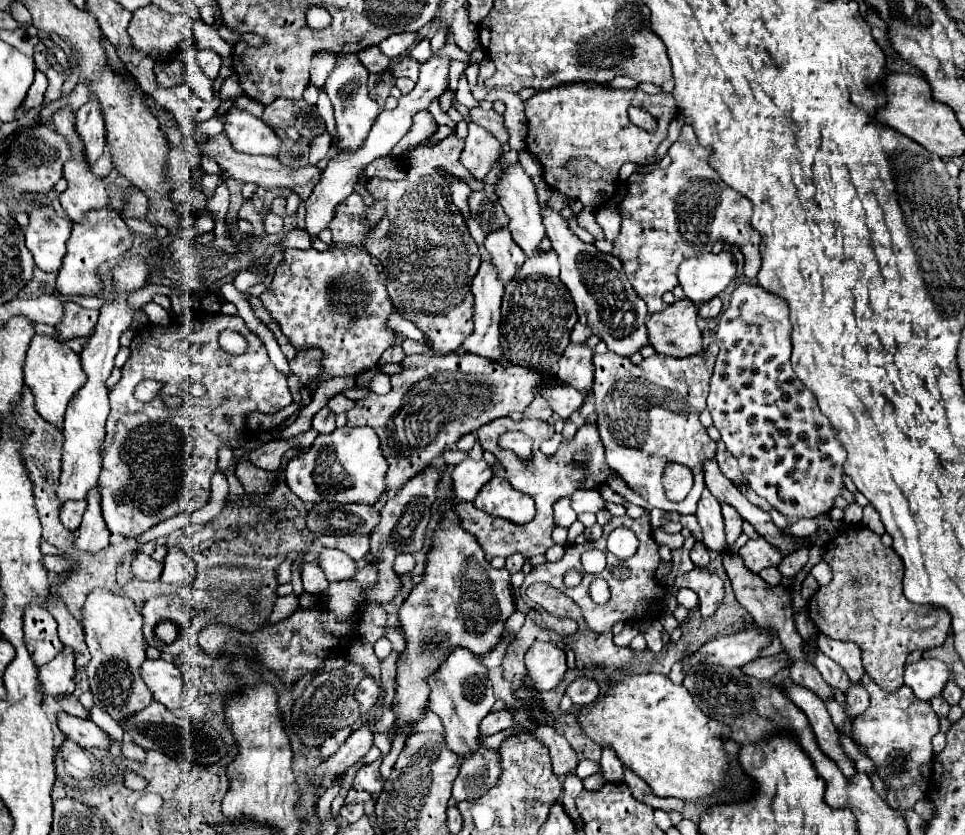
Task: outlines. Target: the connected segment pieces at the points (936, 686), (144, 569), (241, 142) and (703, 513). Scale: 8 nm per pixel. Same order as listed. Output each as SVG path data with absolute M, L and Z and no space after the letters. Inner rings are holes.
M921 659L921 661L905 667L905 685L911 687L915 697L921 701L931 701L933 697L939 697L947 685L947 681L949 681L949 667L939 659Z
M137 555L131 565L131 571L141 581L159 581L161 577L161 563L151 559L149 555Z
M231 107L227 111L225 133L235 151L277 157L281 147L281 139L273 129L269 129L261 119L239 107Z
M703 489L699 507L697 507L697 519L703 527L703 541L709 549L721 553L727 549L725 545L725 531L723 531L723 517L721 517L721 505L719 501Z

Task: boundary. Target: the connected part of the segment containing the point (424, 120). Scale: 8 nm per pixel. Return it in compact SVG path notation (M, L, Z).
M428 110L416 113L415 117L413 117L411 129L409 129L407 135L387 153L387 157L389 157L391 161L399 161L401 155L403 155L407 149L415 147L415 145L421 143L421 141L427 141L427 137L433 133L433 129L437 129L437 123L435 123L435 119L433 119L433 116Z

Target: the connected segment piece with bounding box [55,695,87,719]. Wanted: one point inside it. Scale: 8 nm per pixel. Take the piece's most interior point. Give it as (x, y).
(71, 704)

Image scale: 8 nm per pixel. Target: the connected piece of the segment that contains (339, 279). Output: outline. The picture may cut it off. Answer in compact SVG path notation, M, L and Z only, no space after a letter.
M287 249L283 263L273 273L271 289L261 293L263 307L281 325L283 335L295 349L317 347L323 351L321 373L359 375L377 365L381 353L393 345L395 333L387 329L385 321L393 313L393 303L381 281L381 273L371 265L371 255L361 249Z

